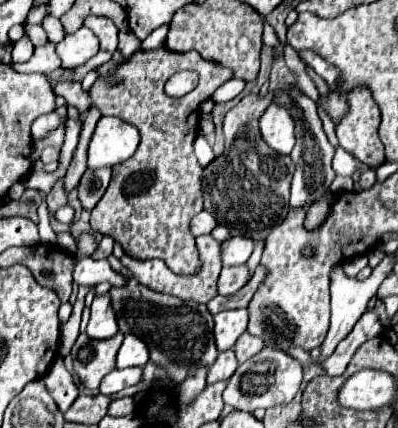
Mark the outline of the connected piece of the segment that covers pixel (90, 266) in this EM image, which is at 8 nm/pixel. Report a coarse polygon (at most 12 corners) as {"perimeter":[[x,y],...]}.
{"perimeter":[[77,258],[73,280],[97,286],[101,280],[123,286],[125,278],[113,272],[107,258]]}

